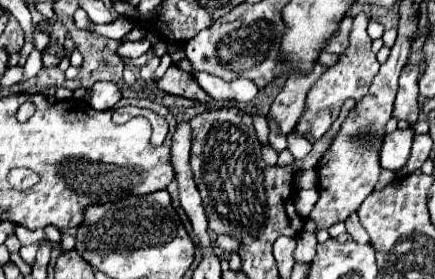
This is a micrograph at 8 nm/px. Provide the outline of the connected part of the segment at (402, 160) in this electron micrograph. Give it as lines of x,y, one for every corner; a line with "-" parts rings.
397,129
389,133
383,139
379,151
381,169
399,171
407,163
407,157
411,155
411,141
413,141
413,129

